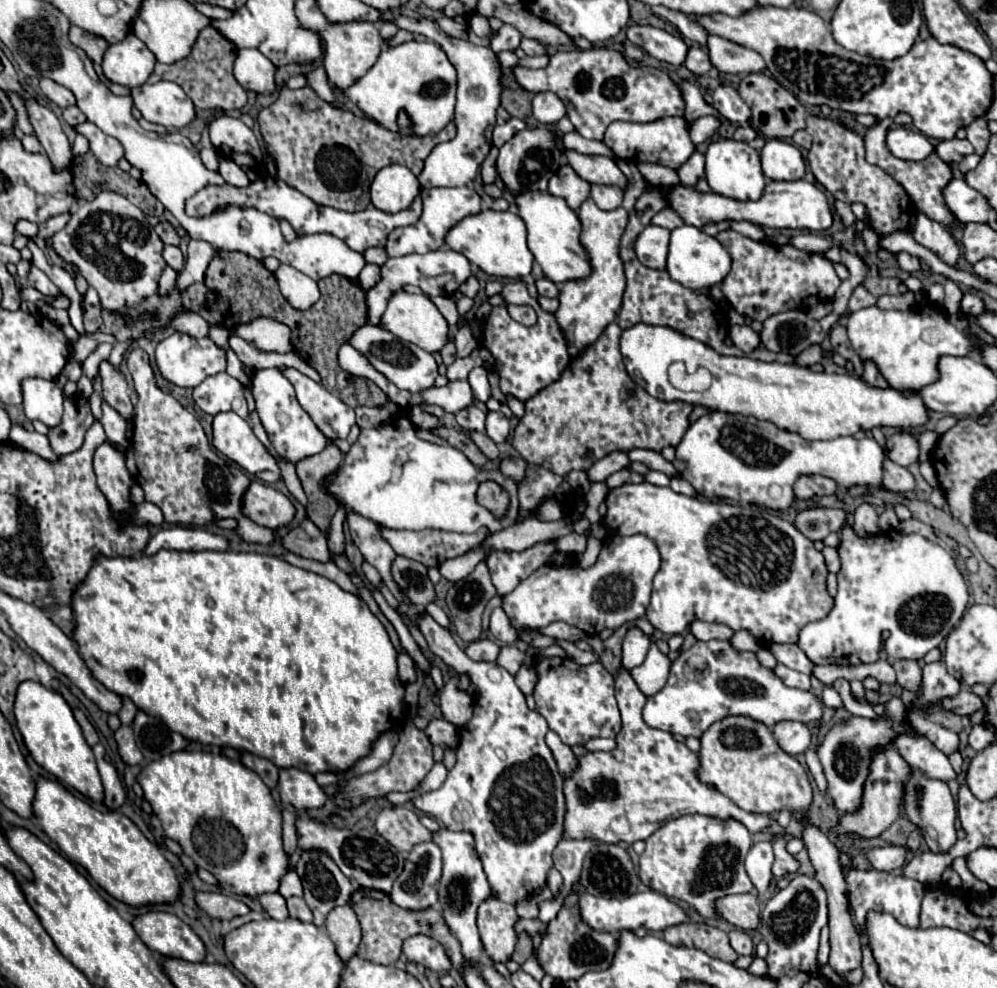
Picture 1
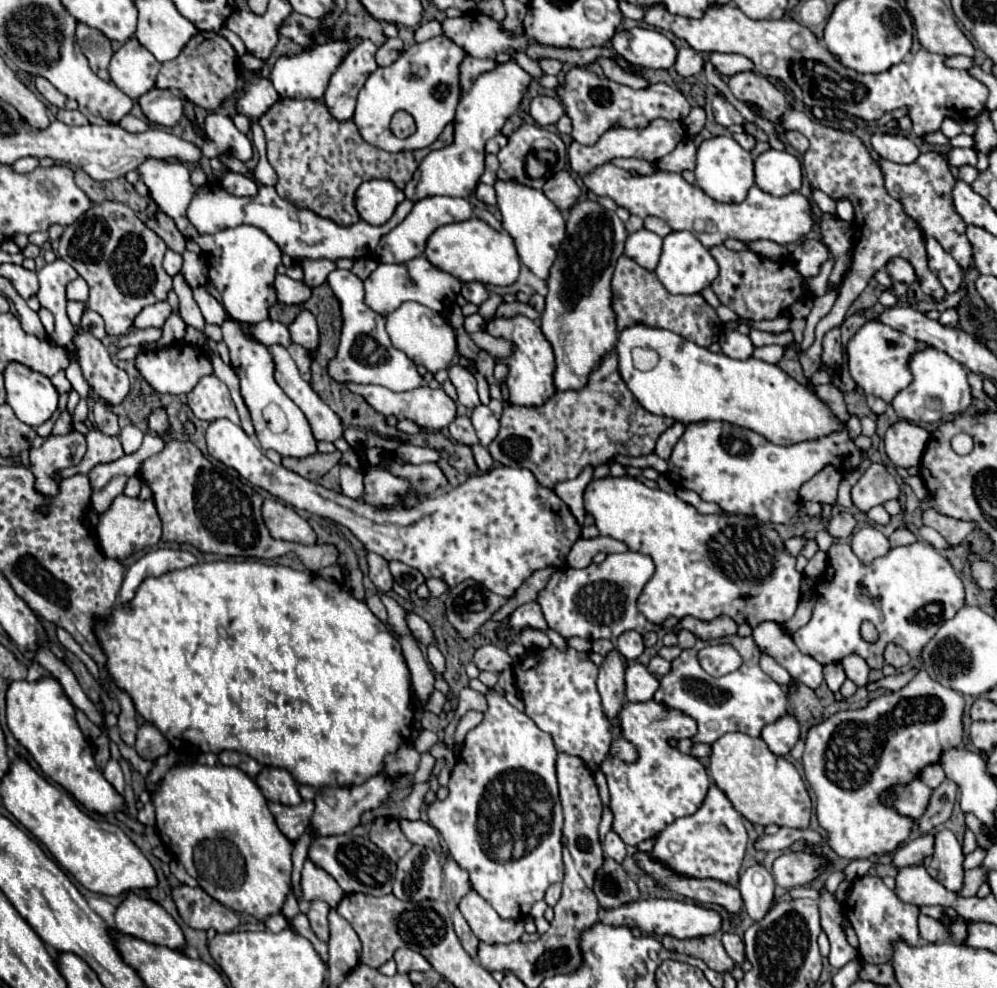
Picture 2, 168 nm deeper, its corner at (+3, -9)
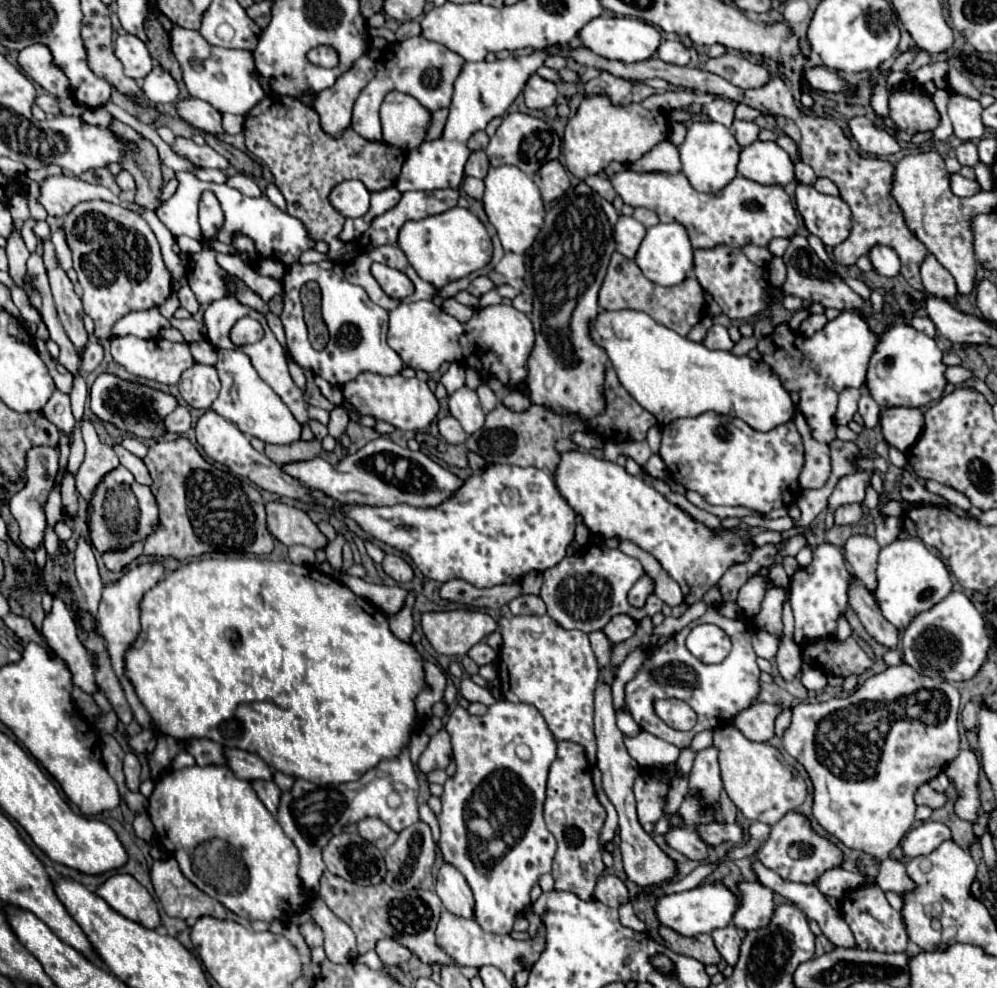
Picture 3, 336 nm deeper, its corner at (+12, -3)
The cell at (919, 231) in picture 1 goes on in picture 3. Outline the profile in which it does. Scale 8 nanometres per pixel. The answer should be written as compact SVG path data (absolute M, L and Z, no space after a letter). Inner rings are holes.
M927 255L927 259L921 265L921 281L927 293L939 299L947 299L951 303L957 299L957 287L953 275L933 255Z

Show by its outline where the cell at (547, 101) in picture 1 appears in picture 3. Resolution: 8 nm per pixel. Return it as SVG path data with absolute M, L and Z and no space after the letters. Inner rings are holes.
M533 73L529 77L529 81L525 83L523 95L525 95L525 103L529 109L547 109L557 99L557 87L555 87L555 83Z

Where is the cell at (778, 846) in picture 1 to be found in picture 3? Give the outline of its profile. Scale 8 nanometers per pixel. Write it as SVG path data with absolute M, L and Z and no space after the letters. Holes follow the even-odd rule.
M791 811L779 823L773 825L769 839L757 851L757 859L765 867L779 873L783 879L797 883L815 883L827 869L841 867L843 851L833 841L817 835L803 813Z

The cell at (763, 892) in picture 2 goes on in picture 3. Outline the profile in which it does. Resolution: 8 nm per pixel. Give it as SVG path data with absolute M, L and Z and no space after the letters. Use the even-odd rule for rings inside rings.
M757 881L741 883L739 891L741 891L741 905L735 911L733 925L743 933L763 929L763 925L771 921L771 913L775 911L773 893Z

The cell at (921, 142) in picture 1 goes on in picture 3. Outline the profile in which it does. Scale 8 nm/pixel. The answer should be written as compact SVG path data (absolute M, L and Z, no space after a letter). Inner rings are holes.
M851 117L849 123L849 135L857 143L859 151L877 157L887 157L899 151L897 139L883 127L875 125L867 117Z

